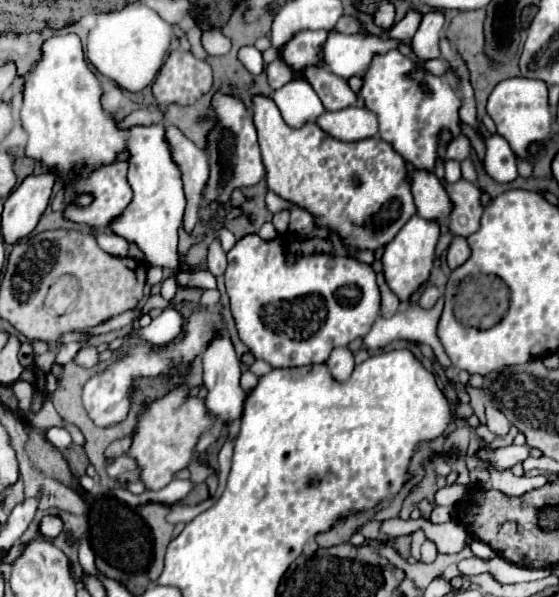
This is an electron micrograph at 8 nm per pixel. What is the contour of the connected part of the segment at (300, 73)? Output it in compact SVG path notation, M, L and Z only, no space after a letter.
M302 30L296 32L282 48L280 56L284 64L292 70L292 78L304 78L304 70L320 64L320 52L326 44L330 30Z

